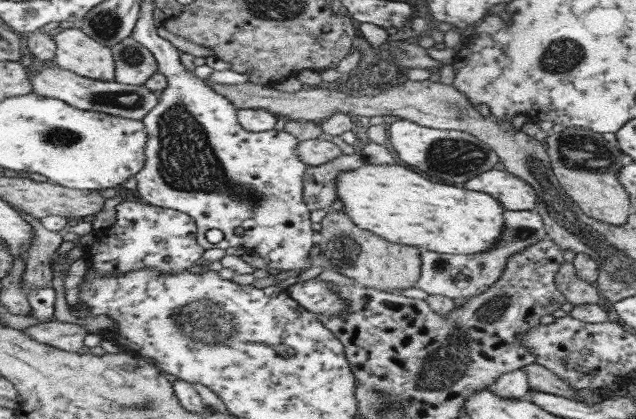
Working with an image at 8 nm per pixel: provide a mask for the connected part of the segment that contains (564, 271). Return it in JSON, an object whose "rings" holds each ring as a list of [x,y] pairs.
{"rings":[[[562,262],[556,276],[557,289],[565,295],[566,302],[572,305],[596,304],[598,291],[595,284],[576,277],[574,267],[568,262]]]}

